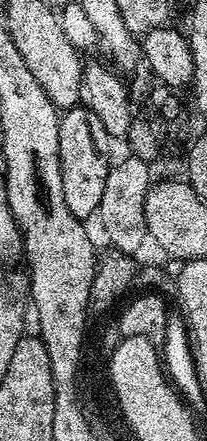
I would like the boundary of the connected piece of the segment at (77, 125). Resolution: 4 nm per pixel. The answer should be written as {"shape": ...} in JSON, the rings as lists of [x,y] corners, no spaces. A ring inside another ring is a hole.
{"shape":[[[78,104],[71,109],[64,111],[60,115],[61,123],[59,124],[59,168],[63,172],[63,200],[67,200],[67,208],[71,211],[71,216],[82,220],[89,220],[89,217],[96,215],[101,209],[103,200],[103,188],[107,188],[107,176],[111,165],[109,158],[109,145],[111,139],[107,128],[83,104]]]}

